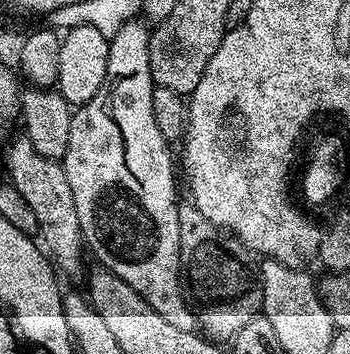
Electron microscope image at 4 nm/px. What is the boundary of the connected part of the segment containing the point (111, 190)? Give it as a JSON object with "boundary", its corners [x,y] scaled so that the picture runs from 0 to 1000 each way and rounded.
{"boundary":[[[386,51],[357,68],[343,96],[311,105],[309,209],[297,209],[297,232],[266,277],[211,316],[194,424],[171,460],[183,492],[194,492],[194,525],[206,525],[234,675],[243,698],[269,709],[277,743],[366,797],[366,808],[377,808],[446,887],[491,910],[503,932],[549,938],[560,927],[560,893],[531,862],[534,839],[514,799],[520,709],[509,636],[514,556],[497,523],[503,452],[486,444],[489,410],[469,379],[457,379],[457,356],[446,356],[434,325],[434,266],[446,240],[423,175],[429,90],[414,73],[403,54]]]}

